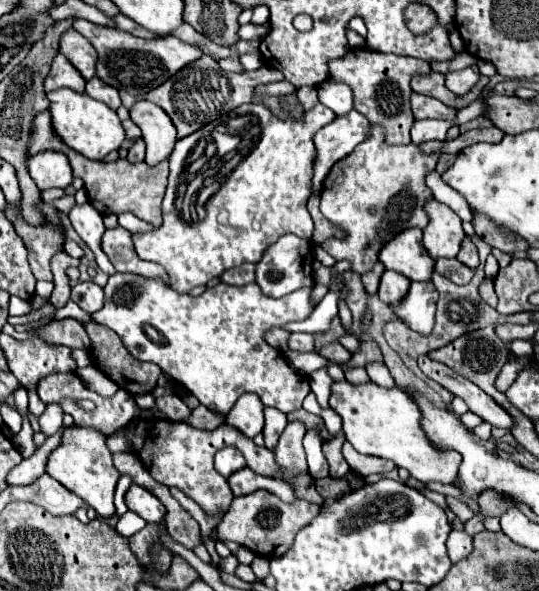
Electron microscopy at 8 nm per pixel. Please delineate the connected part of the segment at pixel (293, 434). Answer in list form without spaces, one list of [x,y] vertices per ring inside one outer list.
[[[291,421],[285,431],[279,437],[277,447],[273,449],[275,461],[285,473],[285,479],[293,479],[293,475],[307,475],[309,467],[305,461],[305,451],[303,451],[303,437],[307,433],[307,427],[303,421]]]

